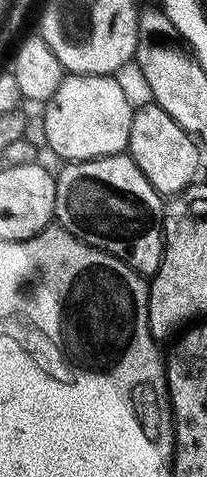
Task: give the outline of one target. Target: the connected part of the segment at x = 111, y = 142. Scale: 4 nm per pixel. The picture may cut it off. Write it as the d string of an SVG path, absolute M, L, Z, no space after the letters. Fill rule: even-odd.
M66 75L43 108L48 151L62 156L65 162L94 160L100 156L124 153L129 146L134 111L119 82L112 75Z

